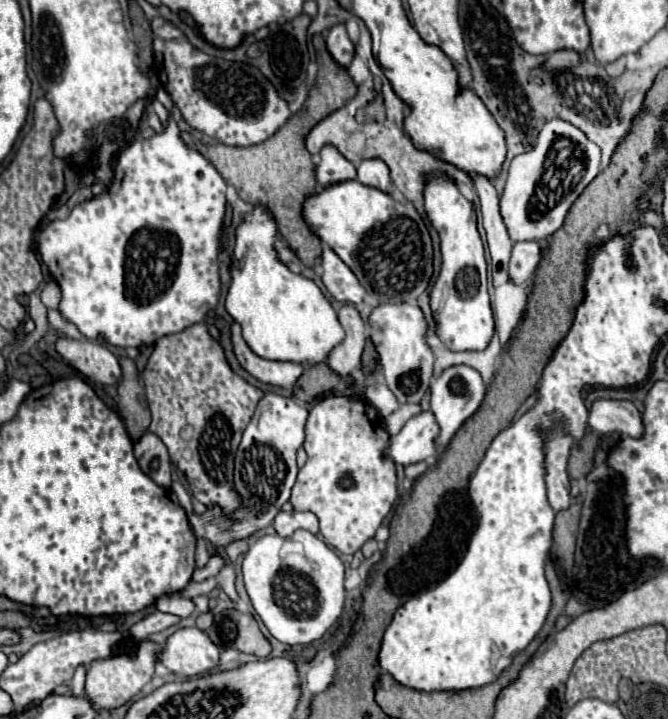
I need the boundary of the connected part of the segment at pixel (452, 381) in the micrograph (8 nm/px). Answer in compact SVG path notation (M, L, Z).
M450 366L448 370L444 370L430 386L432 398L430 398L430 410L434 414L434 418L438 420L440 426L440 434L434 440L438 448L446 448L450 444L450 440L454 438L454 434L462 428L462 424L474 416L484 400L486 394L486 386L482 382L482 376L470 368L470 366Z

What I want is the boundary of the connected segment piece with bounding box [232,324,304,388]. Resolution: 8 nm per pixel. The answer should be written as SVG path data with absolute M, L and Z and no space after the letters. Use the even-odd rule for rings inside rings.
M232 324L232 344L234 344L234 354L240 362L240 366L250 372L256 380L280 388L292 388L294 382L304 374L304 366L296 362L272 362L256 356L248 344L242 338L240 324Z

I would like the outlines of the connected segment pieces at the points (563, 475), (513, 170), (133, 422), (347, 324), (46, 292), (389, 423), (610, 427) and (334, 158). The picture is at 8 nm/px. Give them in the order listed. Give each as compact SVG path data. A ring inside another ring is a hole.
M552 432L546 440L546 486L550 506L558 510L566 510L572 506L570 498L570 476L568 476L568 456L572 448L572 438L564 432Z
M562 118L548 120L538 132L534 146L526 154L516 156L508 170L504 198L500 198L500 212L506 222L510 238L514 242L520 242L520 240L542 240L552 236L562 226L570 206L600 172L602 172L600 148L594 142L590 142L590 138L582 134L582 130L578 130L574 124ZM558 138L572 140L578 146L578 150L586 154L586 158L564 158L564 162L560 162L558 158L546 158L546 154L550 154L550 146Z
M120 358L122 366L122 382L118 386L120 396L120 414L126 422L126 430L132 440L138 442L142 434L148 432L150 426L150 410L146 404L144 388L138 382L138 370L130 358Z
M344 304L338 310L338 320L346 332L346 338L328 354L328 364L340 376L353 375L361 367L361 357L366 344L366 326L358 310L350 304Z
M48 282L42 290L42 302L44 306L50 310L50 308L58 308L58 302L62 298L62 292L60 292L60 286L56 282Z
M402 404L396 412L392 412L390 416L384 418L384 424L386 424L386 432L390 436L398 434L400 428L410 420L410 416L416 416L420 412L420 406L418 404Z
M598 400L590 410L588 424L600 434L618 432L630 438L642 438L642 414L632 402L626 400Z
M326 146L320 152L322 162L316 166L316 180L322 188L346 182L346 180L356 180L356 168L352 162L348 162L336 148Z

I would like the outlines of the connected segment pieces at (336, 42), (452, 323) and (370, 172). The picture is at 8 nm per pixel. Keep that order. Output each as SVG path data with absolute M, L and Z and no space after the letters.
M336 24L330 28L330 34L326 38L326 46L332 54L332 58L342 64L342 66L350 66L356 50L354 50L354 44L348 36L348 30L344 24Z
M438 174L426 178L424 208L432 226L440 234L442 270L430 294L430 306L436 320L436 334L450 350L486 350L494 336L494 316L488 296L488 268L484 244L478 232L476 212L452 178Z
M362 160L362 164L358 166L358 182L362 182L364 186L378 188L382 192L392 190L390 172L382 160Z

